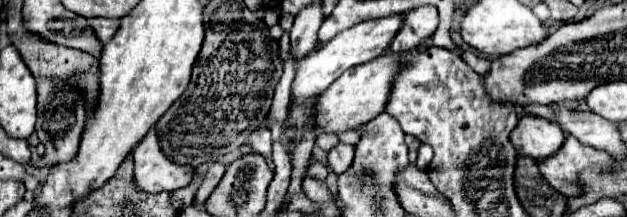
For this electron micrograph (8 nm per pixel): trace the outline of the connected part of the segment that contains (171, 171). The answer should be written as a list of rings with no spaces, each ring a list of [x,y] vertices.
[[[152,127],[150,133],[134,149],[134,183],[138,191],[162,193],[186,187],[192,173],[182,165],[174,165],[162,149],[158,149],[158,133]]]

